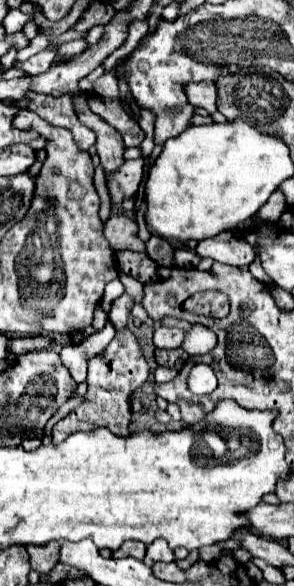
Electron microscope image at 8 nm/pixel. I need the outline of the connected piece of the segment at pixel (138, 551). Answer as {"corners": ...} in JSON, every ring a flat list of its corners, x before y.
{"corners":[[128,542,124,544,124,548,116,550,112,556,114,558,126,558,126,556,132,556,136,560,142,560,146,554,146,544,140,544,140,542]]}

